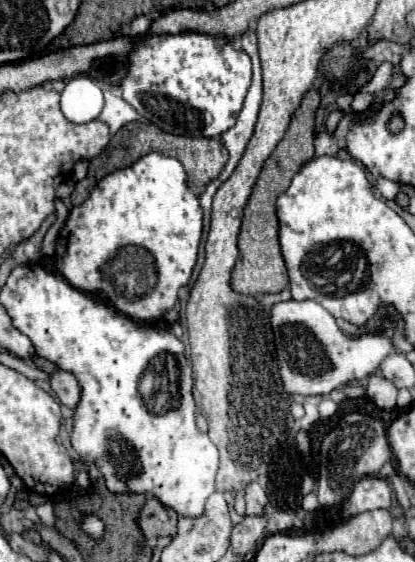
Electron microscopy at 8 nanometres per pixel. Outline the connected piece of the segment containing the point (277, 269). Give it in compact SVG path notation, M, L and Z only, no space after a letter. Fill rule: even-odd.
M313 88L301 102L301 106L295 110L293 118L291 118L291 126L285 134L285 138L277 144L277 148L271 152L271 156L265 162L265 168L259 174L259 180L253 188L253 194L245 206L245 216L243 216L243 226L241 226L241 234L239 234L239 260L237 266L233 270L233 278L231 278L231 286L235 292L239 294L249 294L249 296L257 296L257 294L275 294L281 292L287 284L289 284L289 276L287 276L287 266L281 254L281 246L279 246L279 220L275 214L275 200L279 194L283 194L295 172L299 172L299 168L303 164L307 164L313 154L315 154L315 114L319 110L319 92L317 88Z

